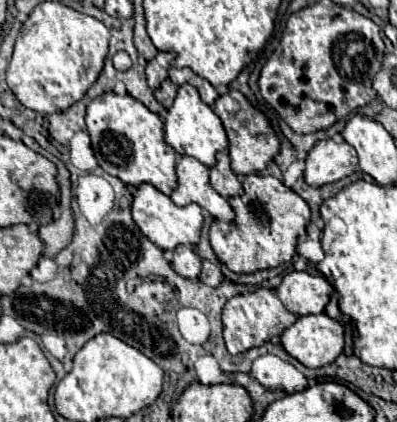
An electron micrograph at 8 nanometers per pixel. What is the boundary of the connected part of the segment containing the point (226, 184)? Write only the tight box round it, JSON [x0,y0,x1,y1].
[210,150,242,198]

